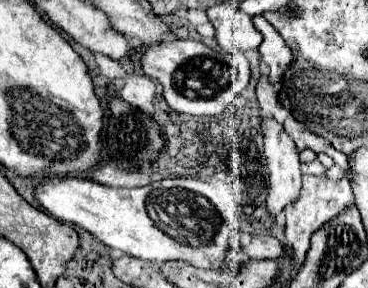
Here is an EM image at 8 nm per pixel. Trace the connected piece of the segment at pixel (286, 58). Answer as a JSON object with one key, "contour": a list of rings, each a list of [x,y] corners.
{"contour":[[[253,17],[253,19],[255,19],[255,27],[263,33],[263,43],[259,45],[261,63],[269,69],[271,83],[279,83],[283,79],[283,73],[293,65],[291,49],[287,49],[275,27],[271,27],[265,21],[265,17]]]}

